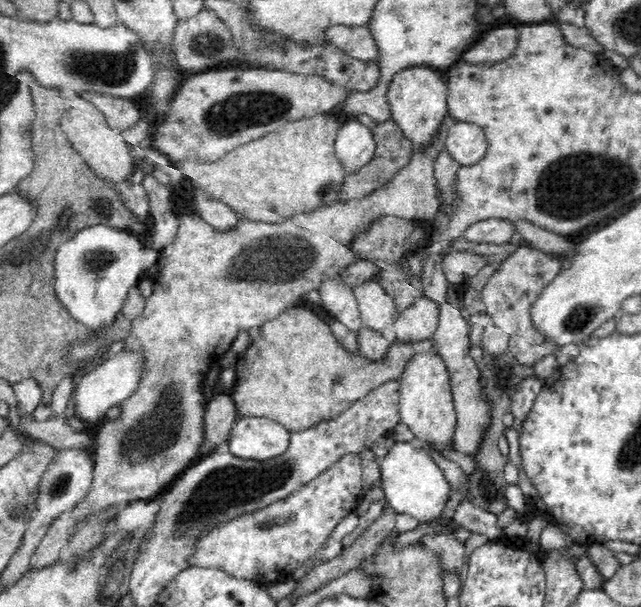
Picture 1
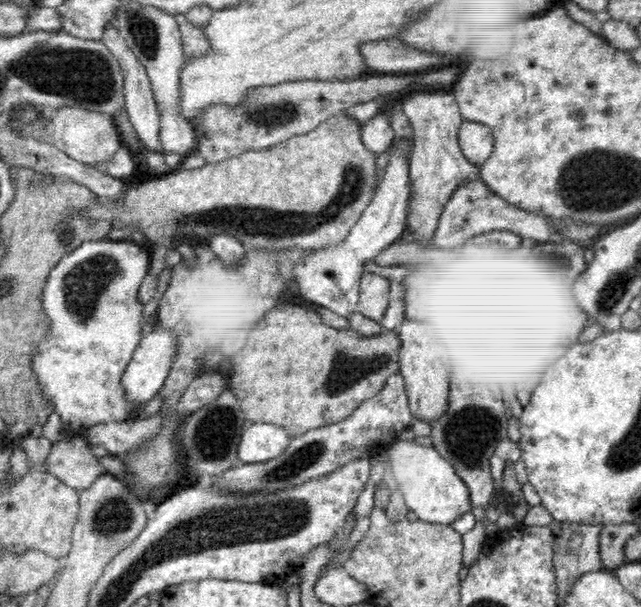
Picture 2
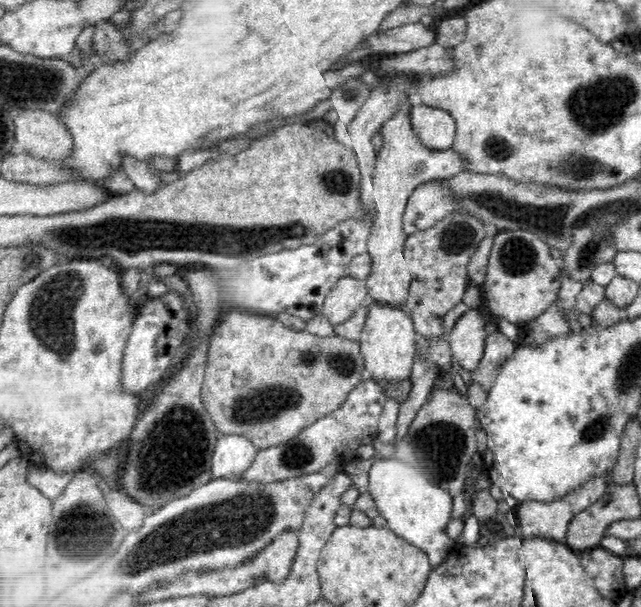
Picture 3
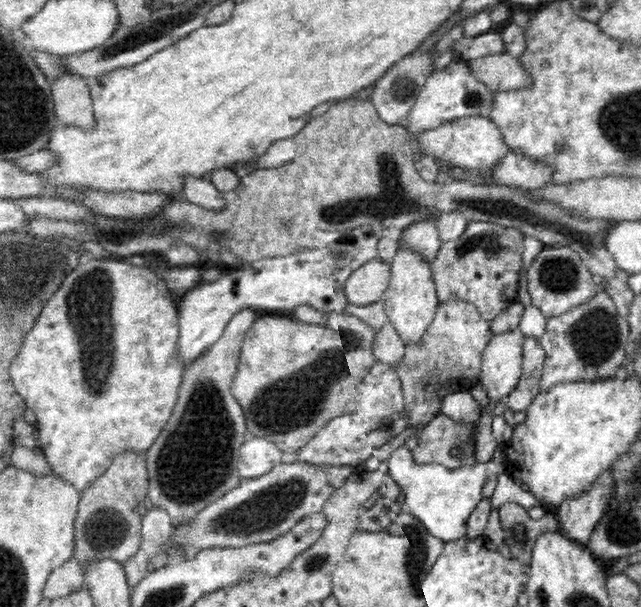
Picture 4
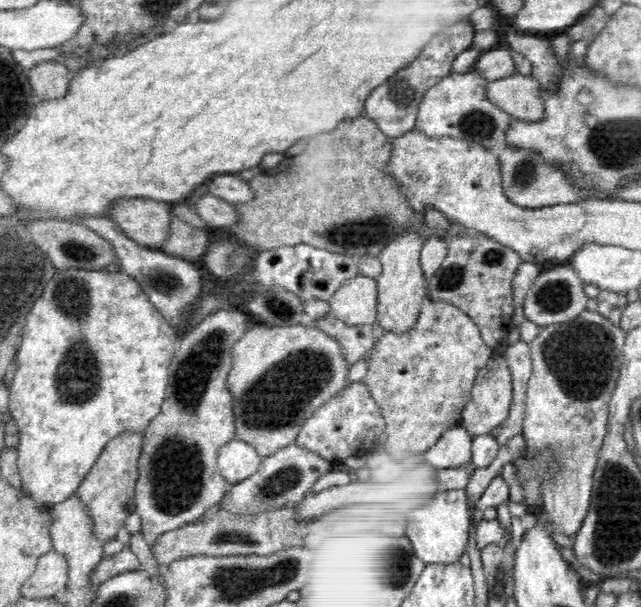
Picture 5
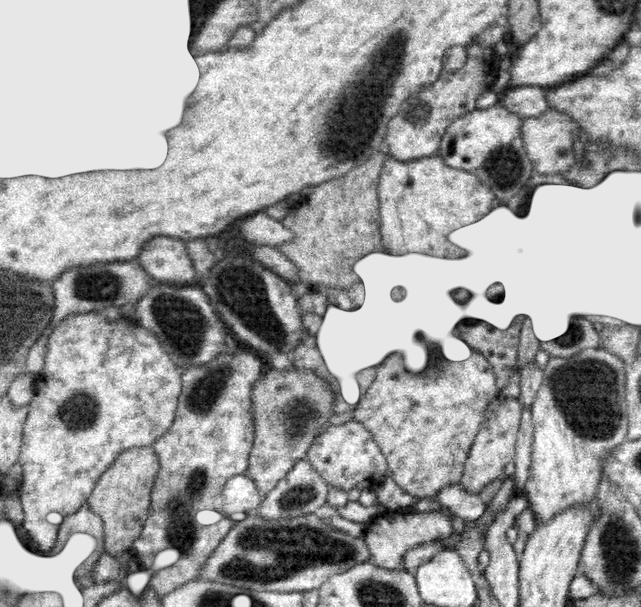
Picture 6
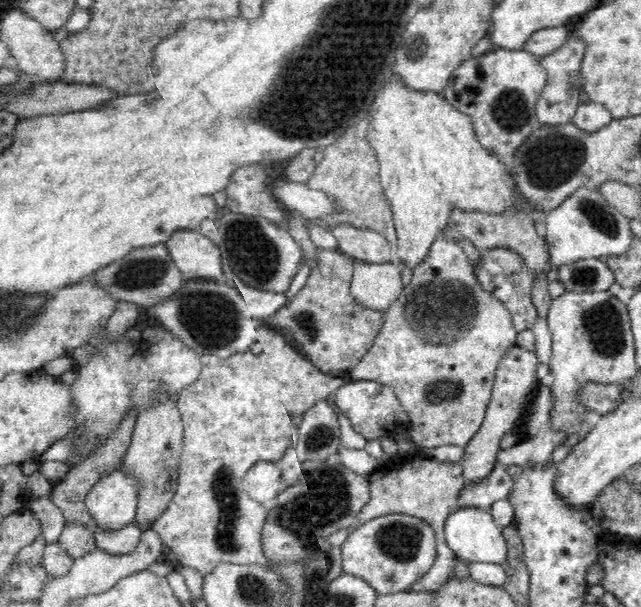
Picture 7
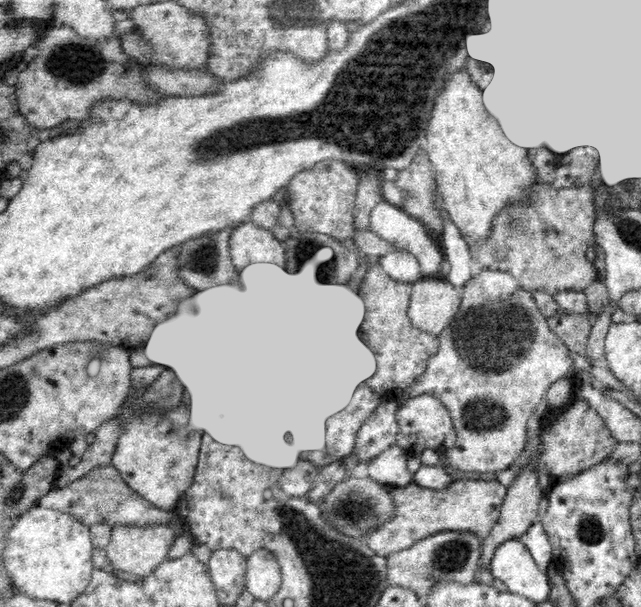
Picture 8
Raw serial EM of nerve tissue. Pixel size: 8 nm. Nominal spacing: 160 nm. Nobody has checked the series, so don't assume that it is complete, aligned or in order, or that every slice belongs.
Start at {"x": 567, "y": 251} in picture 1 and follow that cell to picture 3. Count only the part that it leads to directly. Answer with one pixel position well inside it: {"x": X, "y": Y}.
{"x": 430, "y": 203}

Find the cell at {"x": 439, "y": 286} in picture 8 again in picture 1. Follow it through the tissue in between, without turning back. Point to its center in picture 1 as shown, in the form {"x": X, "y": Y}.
{"x": 378, "y": 310}

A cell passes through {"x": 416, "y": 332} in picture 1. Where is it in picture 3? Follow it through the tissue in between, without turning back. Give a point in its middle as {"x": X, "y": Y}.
{"x": 403, "y": 164}

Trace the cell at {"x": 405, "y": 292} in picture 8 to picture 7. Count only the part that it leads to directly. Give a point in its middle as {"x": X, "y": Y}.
{"x": 335, "y": 332}

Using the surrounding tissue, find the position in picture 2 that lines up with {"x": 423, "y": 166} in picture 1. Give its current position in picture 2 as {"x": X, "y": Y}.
{"x": 431, "y": 167}

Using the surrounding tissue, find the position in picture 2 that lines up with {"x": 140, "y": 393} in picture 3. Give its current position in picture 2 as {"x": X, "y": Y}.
{"x": 172, "y": 383}

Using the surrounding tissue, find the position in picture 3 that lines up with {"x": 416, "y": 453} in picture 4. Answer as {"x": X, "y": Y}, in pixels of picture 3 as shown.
{"x": 400, "y": 468}

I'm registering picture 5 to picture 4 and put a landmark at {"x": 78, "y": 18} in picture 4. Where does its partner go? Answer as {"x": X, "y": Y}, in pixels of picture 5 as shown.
{"x": 64, "y": 11}

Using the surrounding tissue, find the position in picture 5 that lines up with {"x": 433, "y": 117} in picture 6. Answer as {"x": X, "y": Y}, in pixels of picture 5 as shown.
{"x": 421, "y": 82}

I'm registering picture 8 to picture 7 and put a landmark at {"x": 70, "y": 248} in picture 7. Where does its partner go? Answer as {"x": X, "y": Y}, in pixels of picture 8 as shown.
{"x": 120, "y": 224}

